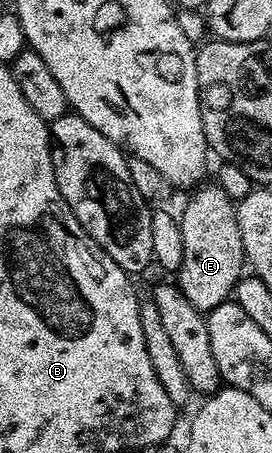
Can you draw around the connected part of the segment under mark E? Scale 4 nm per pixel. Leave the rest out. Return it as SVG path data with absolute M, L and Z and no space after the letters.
M214 181L197 186L191 195L192 200L178 215L182 229L182 265L174 279L180 291L186 293L186 301L194 309L207 313L229 302L236 284L245 274L246 260L234 200Z

